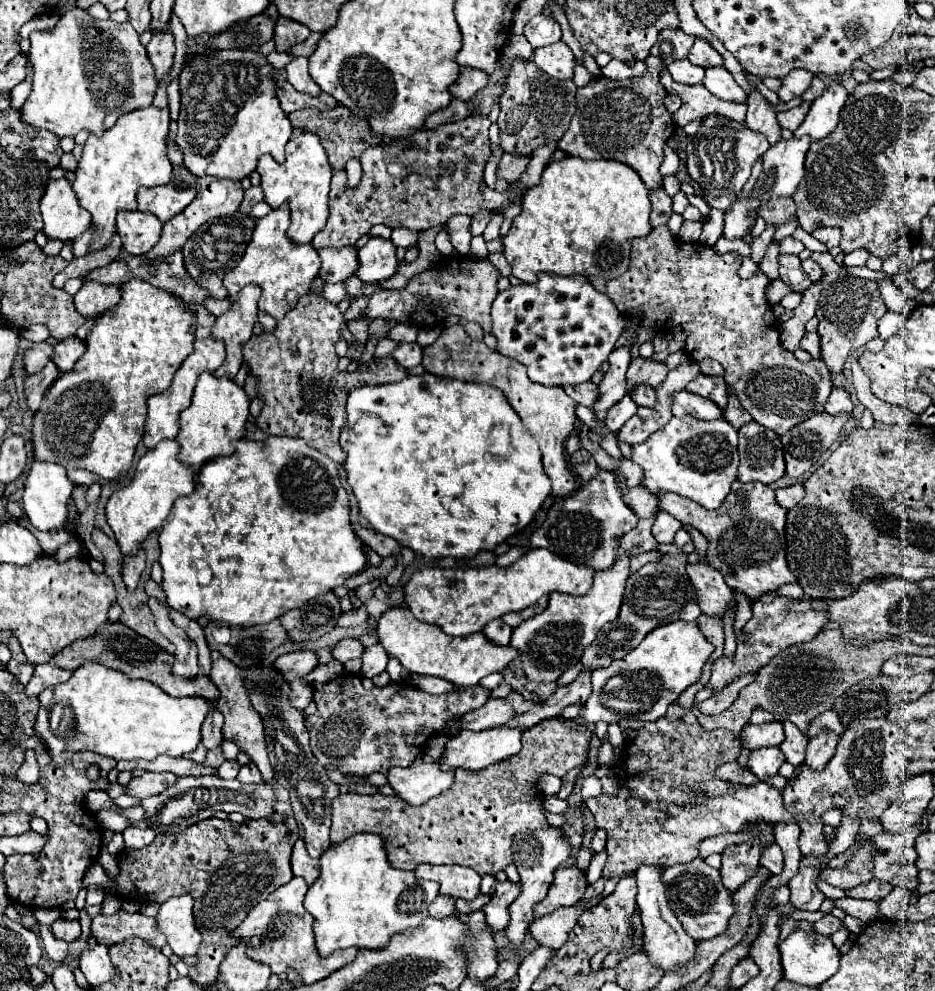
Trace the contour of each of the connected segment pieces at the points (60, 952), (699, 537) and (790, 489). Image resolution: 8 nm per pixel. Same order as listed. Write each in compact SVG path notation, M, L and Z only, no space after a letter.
M39 926L39 936L43 940L43 950L47 952L49 958L57 960L57 962L63 962L67 958L67 952L69 952L69 944L65 940L57 940L53 938L49 926Z
M685 526L685 530L689 532L689 536L691 536L693 544L695 544L695 550L699 552L699 558L707 564L707 540L705 540L705 536L693 526Z
M793 484L793 486L787 486L787 488L779 488L777 492L777 502L783 506L783 508L793 508L795 504L799 504L805 496L805 488L803 484Z

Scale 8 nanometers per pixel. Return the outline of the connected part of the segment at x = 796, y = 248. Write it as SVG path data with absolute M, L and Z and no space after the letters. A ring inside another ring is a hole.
M787 236L779 242L779 250L781 250L781 254L799 254L801 250L805 250L805 246L803 246L803 242Z

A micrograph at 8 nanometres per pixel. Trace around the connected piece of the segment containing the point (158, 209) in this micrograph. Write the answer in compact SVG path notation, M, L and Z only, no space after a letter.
M177 168L177 184L169 182L163 186L141 188L137 202L141 212L155 214L161 224L169 222L175 214L183 212L195 198L195 176L187 168Z

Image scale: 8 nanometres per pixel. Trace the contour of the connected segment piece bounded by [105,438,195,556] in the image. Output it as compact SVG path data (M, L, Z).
M177 438L161 440L153 450L147 450L147 454L141 456L135 476L129 482L129 486L113 492L113 496L109 498L107 508L105 508L107 522L125 556L137 552L143 538L151 530L155 530L163 524L163 520L167 518L167 514L171 510L171 504L177 498L189 496L189 492L193 492L195 472L191 470L191 466L187 466L185 462L181 462L177 458L179 450L181 450L181 444L177 442Z

